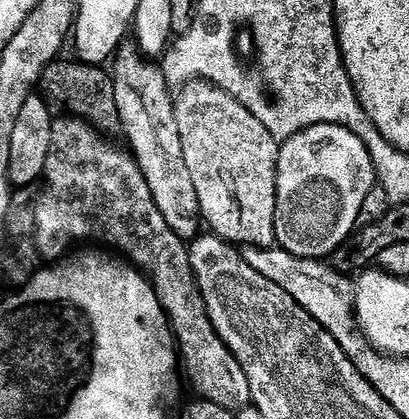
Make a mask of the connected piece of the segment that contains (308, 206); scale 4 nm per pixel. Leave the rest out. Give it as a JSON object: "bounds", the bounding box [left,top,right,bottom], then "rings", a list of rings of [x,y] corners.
{"bounds":[276,124,377,260],"rings":[[[315,124],[296,132],[280,144],[276,167],[276,242],[290,254],[307,260],[331,257],[357,231],[364,203],[377,183],[376,171],[366,146],[341,124]]]}

